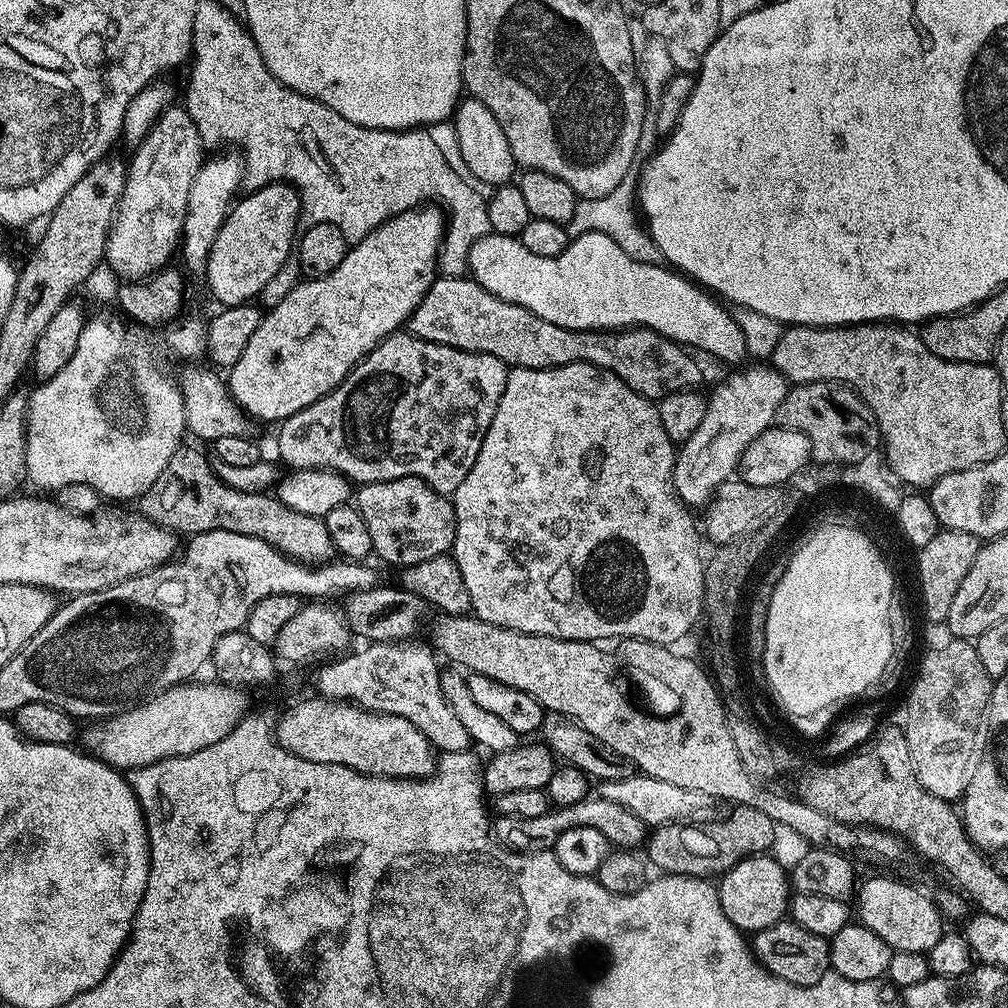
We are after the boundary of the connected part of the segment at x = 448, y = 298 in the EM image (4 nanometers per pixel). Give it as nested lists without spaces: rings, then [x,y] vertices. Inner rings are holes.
[[[441,275],[436,279],[408,317],[406,328],[411,335],[426,342],[494,354],[494,358],[512,368],[589,364],[622,378],[630,390],[653,402],[672,392],[699,389],[704,380],[696,365],[697,357],[654,330],[646,327],[621,328],[614,332],[566,330],[566,326],[554,326],[554,322],[546,322],[546,318],[538,318],[538,314],[530,314],[530,310],[490,294],[477,280],[464,276]]]

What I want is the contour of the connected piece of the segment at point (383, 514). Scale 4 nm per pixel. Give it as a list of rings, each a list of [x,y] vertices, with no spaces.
[[[403,476],[386,482],[359,485],[354,492],[354,506],[362,514],[366,530],[370,530],[373,553],[377,557],[380,555],[388,564],[401,566],[417,564],[452,551],[456,533],[456,515],[451,499],[445,493],[435,492],[425,480],[420,480],[417,476]]]

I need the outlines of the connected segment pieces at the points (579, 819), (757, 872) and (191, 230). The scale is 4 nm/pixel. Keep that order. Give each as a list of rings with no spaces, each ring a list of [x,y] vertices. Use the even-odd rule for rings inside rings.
[[[598,794],[589,795],[582,802],[574,802],[574,806],[549,807],[548,812],[538,818],[496,816],[490,824],[496,843],[513,852],[546,852],[555,849],[558,838],[566,834],[566,830],[574,830],[578,826],[590,826],[598,830],[598,834],[608,839],[609,845],[624,850],[635,849],[635,844],[643,845],[646,840],[646,826],[637,816],[614,802],[603,800]]]
[[[772,854],[746,856],[733,868],[719,877],[720,905],[734,922],[734,926],[745,934],[755,934],[774,926],[790,912],[790,876]]]
[[[224,150],[221,156],[205,159],[204,165],[198,170],[198,174],[194,178],[194,186],[188,195],[188,209],[184,215],[184,234],[182,237],[182,256],[184,252],[184,260],[188,263],[188,268],[196,274],[203,273],[204,264],[208,261],[210,254],[210,246],[214,246],[214,238],[218,234],[218,230],[222,226],[222,222],[228,216],[228,210],[232,207],[237,199],[238,193],[241,191],[244,183],[244,162],[241,153],[236,150]]]

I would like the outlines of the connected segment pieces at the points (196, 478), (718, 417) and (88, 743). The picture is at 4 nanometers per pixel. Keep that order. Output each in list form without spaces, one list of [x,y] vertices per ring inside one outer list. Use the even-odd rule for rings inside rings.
[[[182,446],[170,458],[170,462],[166,462],[166,470],[162,470],[150,493],[150,519],[153,524],[167,528],[173,534],[230,530],[234,534],[257,536],[286,553],[291,560],[309,566],[333,559],[332,539],[321,517],[298,514],[270,494],[240,493],[232,489],[223,483],[213,466],[208,465],[209,457],[205,456],[188,446]]]
[[[752,362],[749,368],[743,368],[726,377],[707,397],[708,409],[698,430],[679,445],[672,481],[680,501],[689,509],[703,509],[711,504],[724,483],[737,475],[746,446],[773,427],[778,406],[782,406],[788,393],[788,381],[771,363]]]
[[[223,682],[196,683],[176,684],[127,712],[93,723],[96,724],[93,728],[85,732],[83,729],[83,747],[114,769],[135,770],[169,760],[172,756],[194,754],[206,750],[206,746],[214,746],[214,742],[222,742],[222,738],[226,738],[226,734],[230,734],[249,711],[249,693]]]

